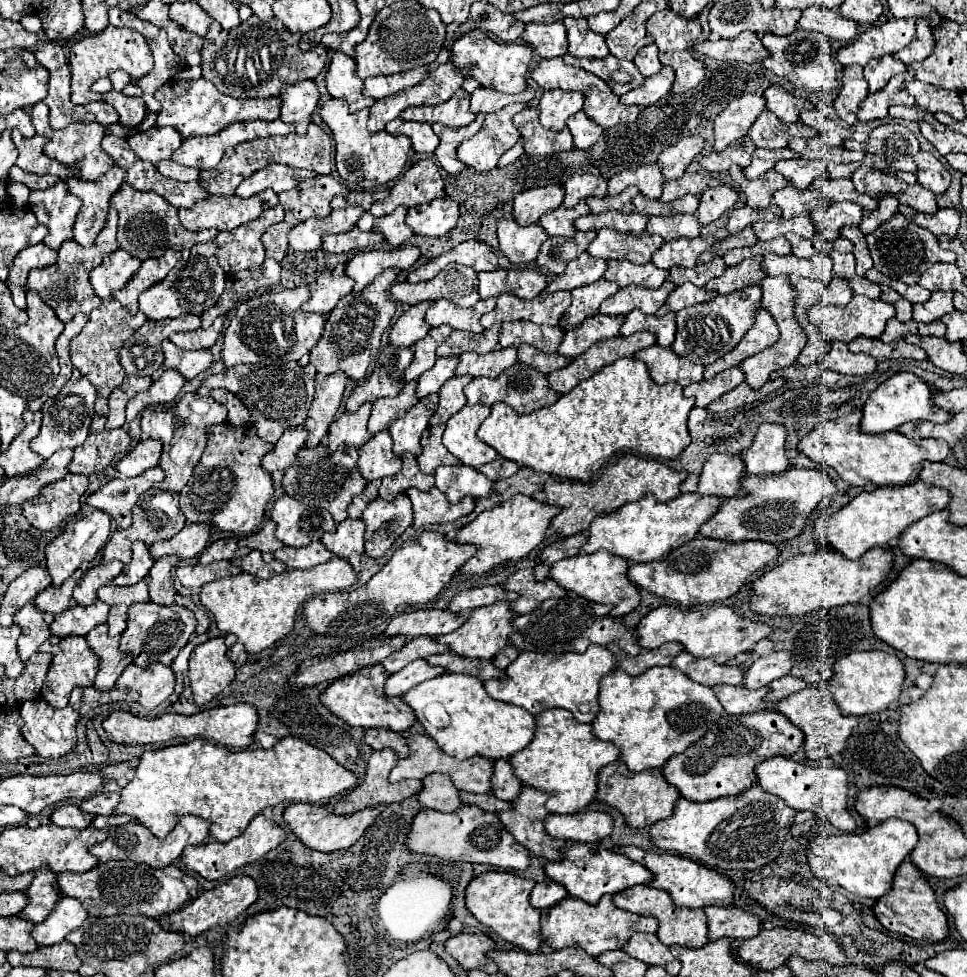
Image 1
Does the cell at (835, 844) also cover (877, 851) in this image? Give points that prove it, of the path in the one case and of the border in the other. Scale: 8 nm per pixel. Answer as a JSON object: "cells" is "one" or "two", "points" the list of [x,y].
{"cells":"one","points":[[879,854]]}

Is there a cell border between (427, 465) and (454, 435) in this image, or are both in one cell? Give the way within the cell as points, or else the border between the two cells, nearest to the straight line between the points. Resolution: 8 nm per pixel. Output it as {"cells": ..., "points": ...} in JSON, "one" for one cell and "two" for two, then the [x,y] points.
{"cells":"two","points":[[445,424],[443,444],[456,459],[460,460],[460,464]]}

